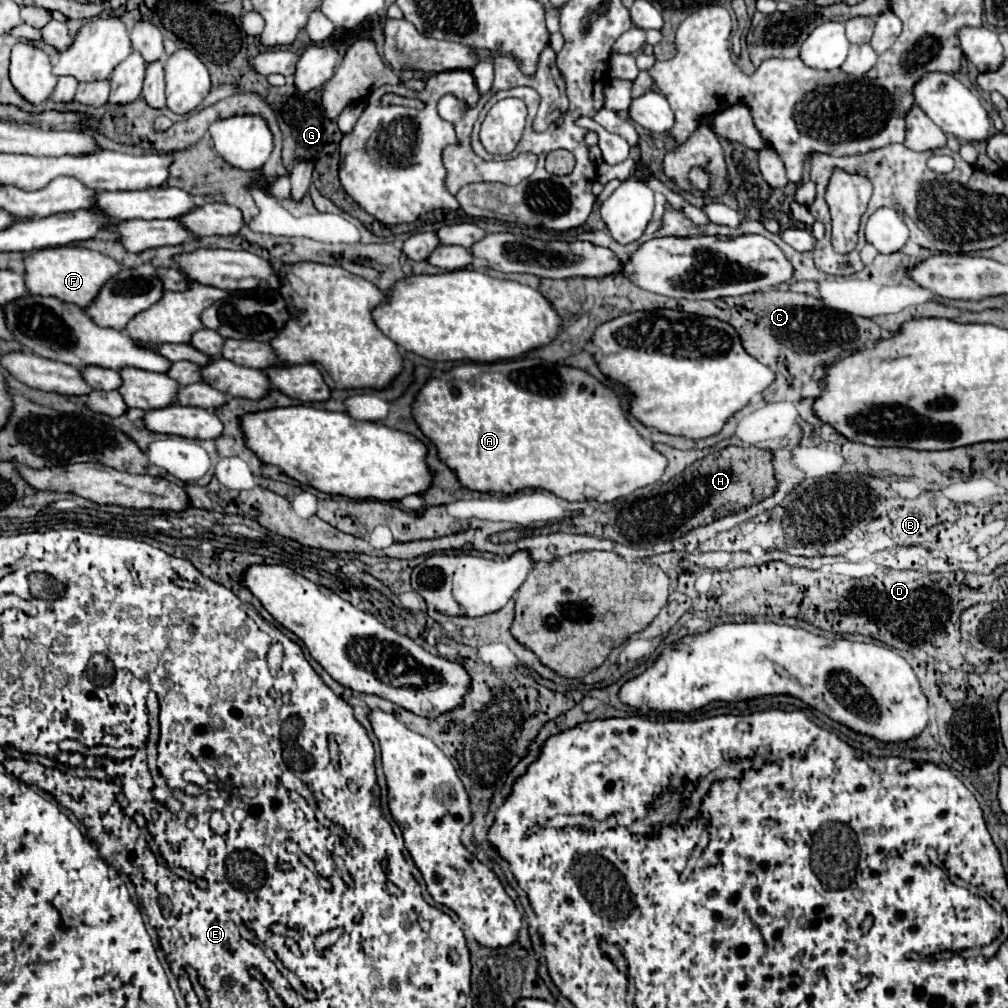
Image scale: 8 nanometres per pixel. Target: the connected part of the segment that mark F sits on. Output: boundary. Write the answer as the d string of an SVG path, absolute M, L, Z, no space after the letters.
M58 246L58 248L42 248L42 250L30 252L24 258L24 268L26 268L24 282L30 294L54 296L62 302L70 302L84 308L94 300L94 296L98 294L98 288L102 288L102 284L110 280L110 276L118 274L120 264L88 248Z

